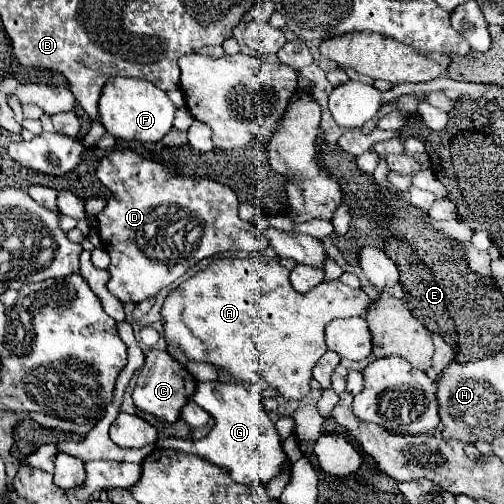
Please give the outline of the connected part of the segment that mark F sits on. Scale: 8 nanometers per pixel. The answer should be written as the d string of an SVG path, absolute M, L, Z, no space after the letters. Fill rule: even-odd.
M110 77L102 89L102 97L98 101L100 121L104 129L116 139L124 141L140 141L140 143L158 143L170 129L174 121L176 107L168 99L168 95L152 85L146 79L134 77Z

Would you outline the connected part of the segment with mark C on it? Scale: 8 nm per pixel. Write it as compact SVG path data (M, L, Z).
M150 349L146 353L144 365L140 369L140 375L138 375L132 399L134 399L138 409L156 415L162 421L174 423L180 417L182 407L190 401L194 391L196 391L196 379L186 371L184 365L180 365L168 351Z

